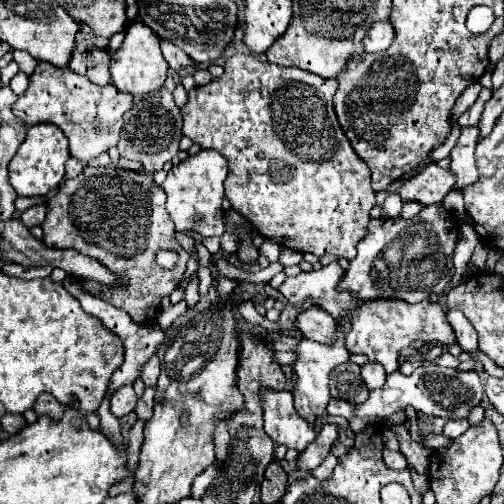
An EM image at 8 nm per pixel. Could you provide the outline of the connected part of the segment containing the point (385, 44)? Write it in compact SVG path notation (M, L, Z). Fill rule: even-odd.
M378 21L370 27L362 45L364 45L366 53L380 53L380 51L386 51L390 47L392 39L394 39L392 25L388 21Z

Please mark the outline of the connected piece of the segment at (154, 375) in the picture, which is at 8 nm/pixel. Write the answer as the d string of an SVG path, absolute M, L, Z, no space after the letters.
M156 355L146 363L148 365L148 369L142 369L142 381L148 385L148 387L154 387L156 385L156 381L158 381L158 359L156 359Z

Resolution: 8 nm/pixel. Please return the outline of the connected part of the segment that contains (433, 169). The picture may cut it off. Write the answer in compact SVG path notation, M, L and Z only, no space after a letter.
M430 163L420 173L406 179L396 193L402 197L404 203L418 201L422 205L434 205L434 203L442 203L442 199L454 187L454 183L456 177L448 169Z

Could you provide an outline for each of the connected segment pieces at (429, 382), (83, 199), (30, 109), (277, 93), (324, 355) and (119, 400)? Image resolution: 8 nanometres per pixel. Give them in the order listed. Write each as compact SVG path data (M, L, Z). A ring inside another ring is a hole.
M426 365L426 367L418 367L412 375L402 375L400 371L390 373L382 389L372 391L366 403L354 407L354 415L364 417L364 419L370 419L370 417L386 419L388 415L412 405L418 413L426 417L464 419L468 417L470 409L482 401L482 395L484 395L484 389L474 371L460 373L456 369L442 369L438 365Z
M86 167L78 177L66 179L58 193L48 201L48 215L42 223L44 243L48 247L58 249L76 249L82 255L98 259L106 269L110 269L118 277L128 277L128 285L82 285L82 291L108 301L114 307L124 309L136 325L154 323L152 319L158 315L160 299L170 295L182 281L186 273L186 265L190 255L182 249L182 245L174 239L172 219L164 207L166 193L154 185L154 181L144 173L112 169L112 167ZM158 249L174 249L180 255L180 261L174 269L162 269L156 265L154 255Z
M38 63L36 71L30 75L28 91L20 95L12 111L26 125L38 125L38 123L58 125L70 141L70 155L88 165L100 153L108 151L118 143L122 129L122 115L130 107L132 107L132 95L118 91L114 85L98 87L92 85L90 79L76 75L68 67Z
M232 55L224 63L224 75L220 79L212 79L208 85L194 87L188 91L188 103L182 107L182 119L184 119L182 135L186 135L190 141L198 143L202 149L216 149L228 161L228 179L224 183L226 199L232 203L234 211L242 213L246 217L246 221L250 221L254 225L254 229L260 231L260 235L268 237L270 241L278 243L280 247L296 249L300 253L314 253L318 257L330 253L330 255L352 261L356 257L358 241L366 235L366 225L370 221L370 209L376 205L376 193L370 185L368 165L354 153L348 137L344 135L344 131L336 119L334 105L332 105L332 97L334 97L336 89L338 89L336 79L322 79L314 73L308 73L308 71L302 71L296 67L280 67L280 65L274 65L268 61L260 61L254 55Z
M344 317L338 321L342 327L338 329L338 339L336 343L332 345L322 345L322 343L298 343L298 347L294 349L296 353L296 363L292 365L292 369L296 371L296 385L292 389L292 395L294 395L294 405L296 409L300 411L300 417L304 417L310 425L320 417L322 423L324 423L324 417L326 417L326 405L330 401L330 387L328 387L328 381L330 381L330 373L336 365L342 365L350 359L350 353L346 349L346 333L350 331L350 319Z
M124 385L122 389L118 389L114 395L112 395L112 401L110 401L110 409L114 415L128 415L136 409L136 403L138 403L138 397L132 389L132 385Z

